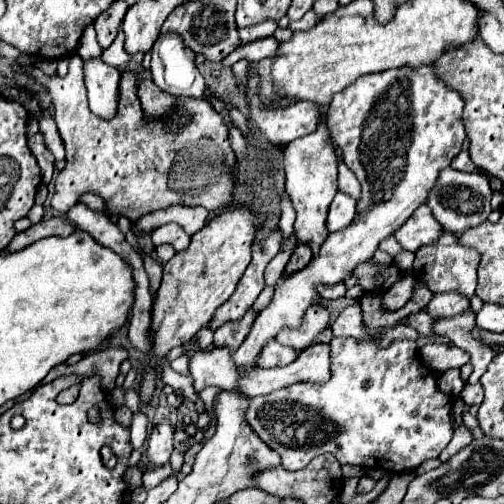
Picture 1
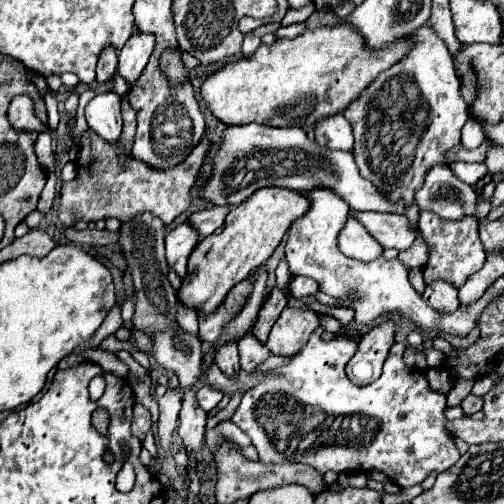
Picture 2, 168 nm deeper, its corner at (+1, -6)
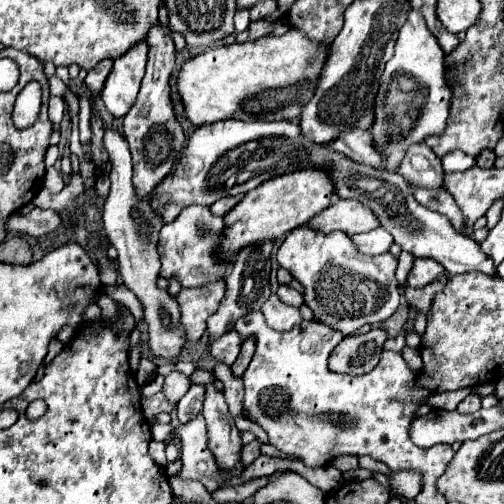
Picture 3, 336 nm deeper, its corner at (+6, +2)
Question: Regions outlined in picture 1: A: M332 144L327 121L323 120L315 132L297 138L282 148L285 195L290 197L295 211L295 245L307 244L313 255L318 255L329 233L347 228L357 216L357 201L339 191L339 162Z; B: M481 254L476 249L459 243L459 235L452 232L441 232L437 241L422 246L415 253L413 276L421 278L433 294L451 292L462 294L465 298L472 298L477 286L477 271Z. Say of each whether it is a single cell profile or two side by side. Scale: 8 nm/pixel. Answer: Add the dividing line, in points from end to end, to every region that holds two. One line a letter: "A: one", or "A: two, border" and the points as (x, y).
A: two, border (339, 191), (330, 202), (326, 214), (326, 226), (329, 232)
B: one

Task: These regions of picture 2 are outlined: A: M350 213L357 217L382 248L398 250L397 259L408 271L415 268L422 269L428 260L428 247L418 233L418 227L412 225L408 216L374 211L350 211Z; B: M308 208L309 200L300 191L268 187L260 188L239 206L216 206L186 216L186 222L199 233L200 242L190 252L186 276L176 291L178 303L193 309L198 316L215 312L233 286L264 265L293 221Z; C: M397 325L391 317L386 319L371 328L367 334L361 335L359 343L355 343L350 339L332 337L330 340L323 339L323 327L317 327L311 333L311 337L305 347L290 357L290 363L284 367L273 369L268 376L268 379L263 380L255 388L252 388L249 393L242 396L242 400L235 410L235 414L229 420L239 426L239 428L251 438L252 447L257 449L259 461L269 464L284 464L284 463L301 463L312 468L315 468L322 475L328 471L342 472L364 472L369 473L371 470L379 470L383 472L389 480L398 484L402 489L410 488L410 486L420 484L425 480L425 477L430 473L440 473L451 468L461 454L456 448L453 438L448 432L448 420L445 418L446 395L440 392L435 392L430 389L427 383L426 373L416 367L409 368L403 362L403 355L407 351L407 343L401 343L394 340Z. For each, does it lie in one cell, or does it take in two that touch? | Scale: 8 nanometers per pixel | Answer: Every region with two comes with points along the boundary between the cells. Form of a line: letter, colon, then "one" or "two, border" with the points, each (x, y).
A: two, border (419, 234), (409, 247), (399, 252)
B: two, border (231, 208), (226, 213), (222, 223), (200, 239)
C: two, border (395, 341), (385, 356), (378, 377), (366, 384), (357, 384), (344, 370), (358, 343)

